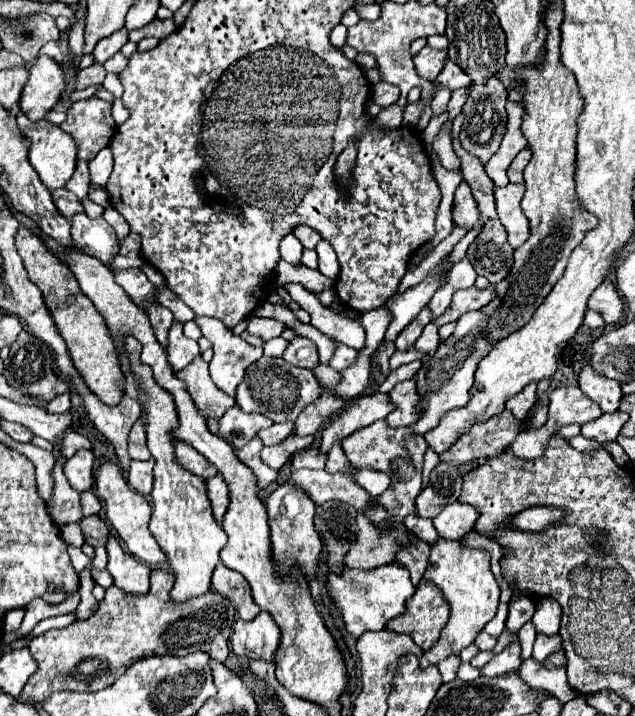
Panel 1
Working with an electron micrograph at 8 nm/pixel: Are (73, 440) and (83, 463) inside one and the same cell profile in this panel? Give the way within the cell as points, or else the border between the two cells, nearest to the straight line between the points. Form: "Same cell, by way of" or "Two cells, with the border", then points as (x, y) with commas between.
Two cells, with the border (67, 457), (73, 458), (80, 450), (93, 451)

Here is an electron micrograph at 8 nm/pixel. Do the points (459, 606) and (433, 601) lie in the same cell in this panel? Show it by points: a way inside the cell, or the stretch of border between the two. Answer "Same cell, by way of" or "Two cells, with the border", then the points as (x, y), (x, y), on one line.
Two cells, with the border (423, 579), (440, 587), (441, 593), (449, 602), (450, 609), (448, 623), (442, 630), (440, 639), (430, 650), (423, 652)

